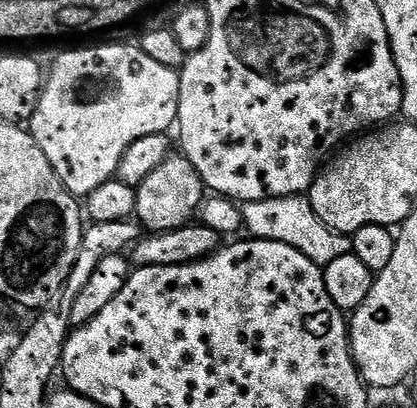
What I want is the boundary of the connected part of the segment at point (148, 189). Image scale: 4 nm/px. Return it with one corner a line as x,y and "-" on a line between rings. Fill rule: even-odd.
172,155
135,189
135,217
148,234
169,233
192,224
204,202
205,186
197,167
185,156

